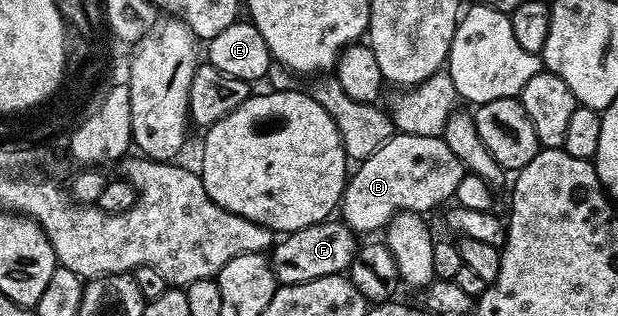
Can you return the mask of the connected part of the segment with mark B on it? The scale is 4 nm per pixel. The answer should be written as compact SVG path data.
M396 132L388 138L385 144L381 145L368 158L362 160L356 167L357 171L350 174L345 184L342 200L339 204L339 213L342 220L359 235L380 232L388 226L390 220L400 211L411 211L417 214L426 214L440 203L445 203L456 196L459 189L459 181L467 174L464 165L447 149L444 138L432 135L422 137L419 134L403 134Z

